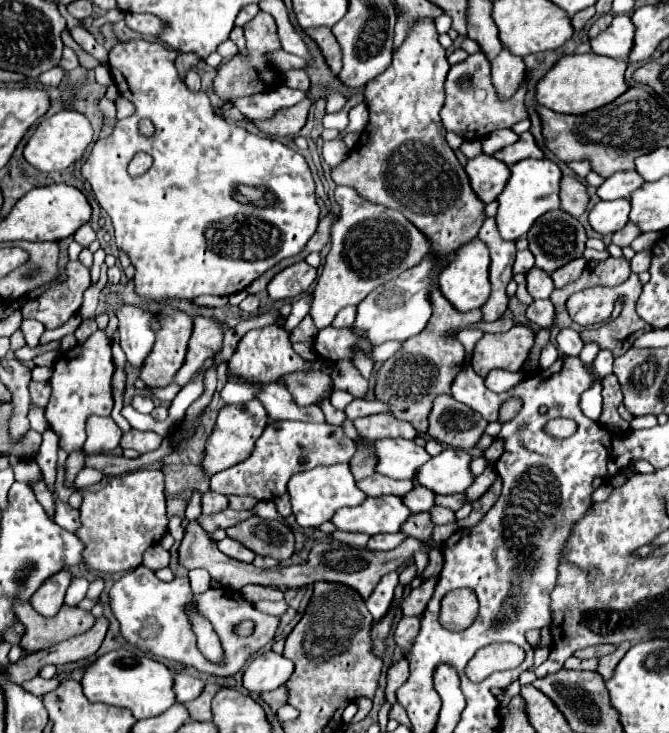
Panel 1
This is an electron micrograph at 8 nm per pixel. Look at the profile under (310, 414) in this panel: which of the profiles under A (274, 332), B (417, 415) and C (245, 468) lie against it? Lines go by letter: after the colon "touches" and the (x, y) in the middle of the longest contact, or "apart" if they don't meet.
A: touches (267, 382)
B: apart
C: touches (297, 420)

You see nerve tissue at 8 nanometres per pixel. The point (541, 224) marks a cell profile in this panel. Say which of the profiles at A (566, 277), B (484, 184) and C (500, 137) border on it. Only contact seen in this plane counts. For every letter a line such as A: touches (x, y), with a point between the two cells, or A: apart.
A: touches (565, 264)
B: apart
C: apart

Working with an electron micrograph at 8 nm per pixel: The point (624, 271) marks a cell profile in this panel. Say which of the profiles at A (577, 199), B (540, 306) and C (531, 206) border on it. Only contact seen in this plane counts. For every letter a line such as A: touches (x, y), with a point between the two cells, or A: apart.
A: apart
B: touches (554, 310)
C: apart

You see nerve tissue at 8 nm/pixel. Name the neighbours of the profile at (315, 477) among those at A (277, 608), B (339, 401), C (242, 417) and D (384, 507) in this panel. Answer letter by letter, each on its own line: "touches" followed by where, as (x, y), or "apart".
A: apart
B: apart
C: apart
D: touches (347, 506)

